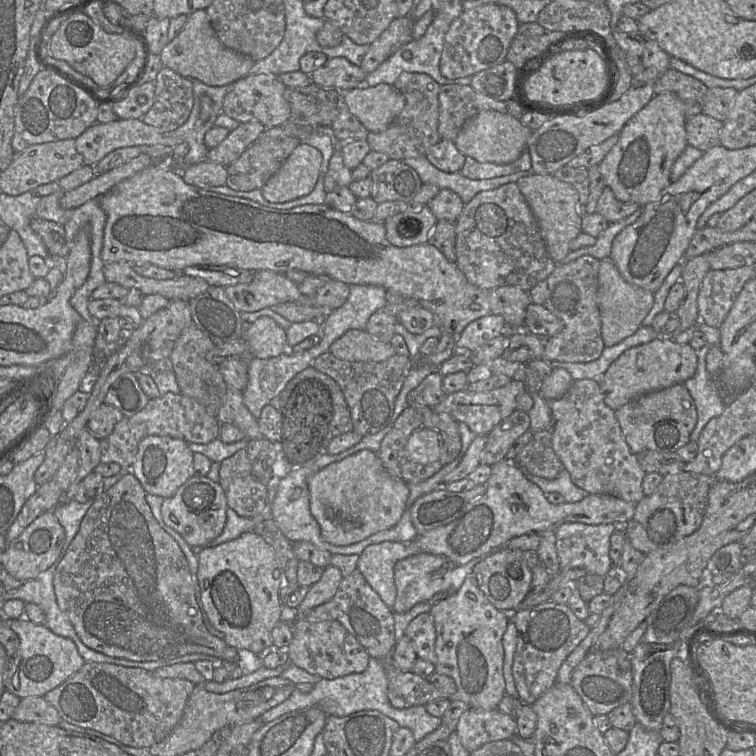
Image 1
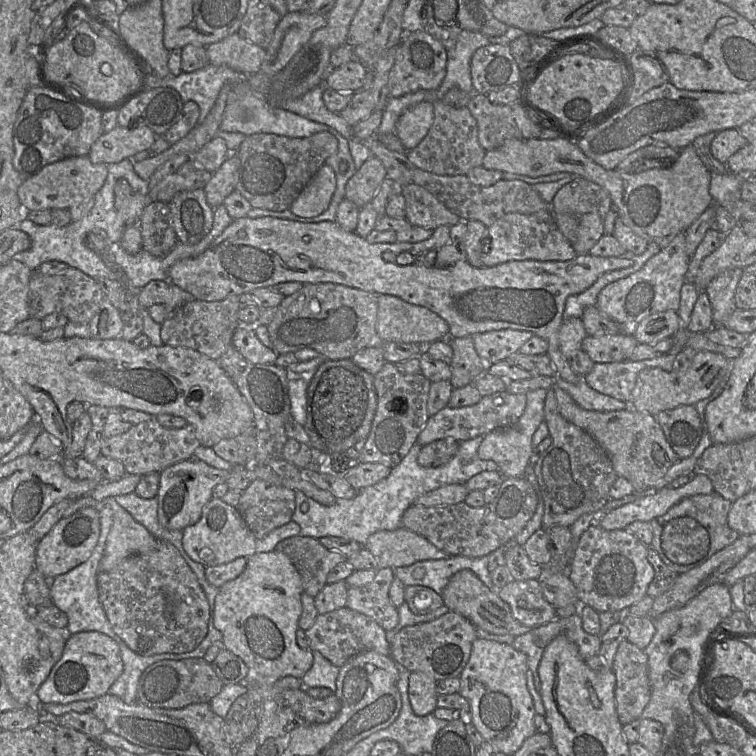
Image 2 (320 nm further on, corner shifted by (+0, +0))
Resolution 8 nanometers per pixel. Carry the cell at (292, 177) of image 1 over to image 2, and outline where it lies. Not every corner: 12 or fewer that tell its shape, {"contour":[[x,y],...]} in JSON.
{"contour":[[324,164],[289,210],[318,216],[329,207],[335,173]]}

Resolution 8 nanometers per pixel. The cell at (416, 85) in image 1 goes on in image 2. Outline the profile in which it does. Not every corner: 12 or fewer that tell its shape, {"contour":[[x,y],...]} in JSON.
{"contour":[[433,103],[434,121],[407,150],[416,168],[467,175],[486,150],[467,107]]}

